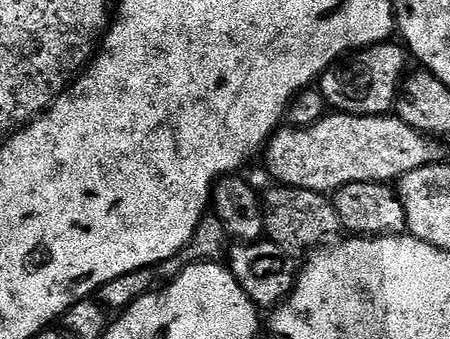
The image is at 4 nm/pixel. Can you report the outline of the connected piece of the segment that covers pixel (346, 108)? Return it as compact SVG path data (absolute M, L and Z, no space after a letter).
M381 43L359 50L327 69L318 78L318 88L329 110L359 117L382 117L393 112L406 77L409 54L403 44Z

